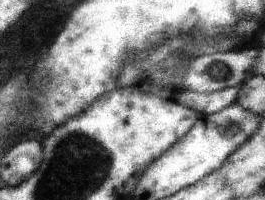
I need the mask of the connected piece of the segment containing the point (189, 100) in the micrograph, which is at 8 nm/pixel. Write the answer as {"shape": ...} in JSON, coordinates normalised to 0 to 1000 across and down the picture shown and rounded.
{"shape":[[[864,435],[853,445],[834,445],[830,455],[819,455],[819,460],[747,465],[747,470],[736,470],[736,460],[706,455],[706,460],[691,460],[691,470],[675,470],[675,490],[664,490],[664,480],[653,480],[653,465],[649,465],[645,485],[672,515],[694,520],[702,535],[728,545],[758,580],[770,580],[796,565],[823,565],[830,550],[857,540],[868,520],[883,520],[891,510],[898,440],[902,435]]]}

